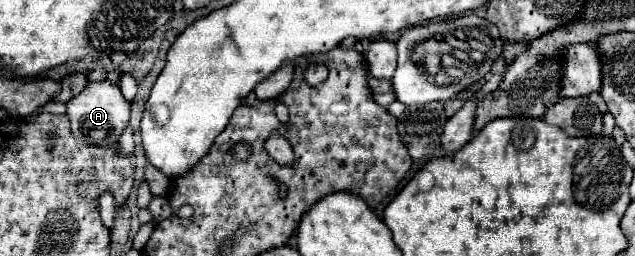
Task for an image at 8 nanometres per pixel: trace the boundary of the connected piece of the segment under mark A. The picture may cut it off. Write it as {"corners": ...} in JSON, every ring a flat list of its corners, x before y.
{"corners":[[109,80,91,82,79,96,67,102,67,116,73,136,91,146,111,146,119,140,123,128,129,124,129,108,131,104,123,98,117,84]]}

